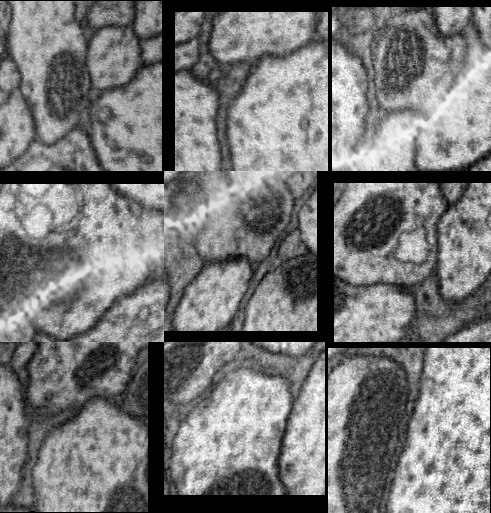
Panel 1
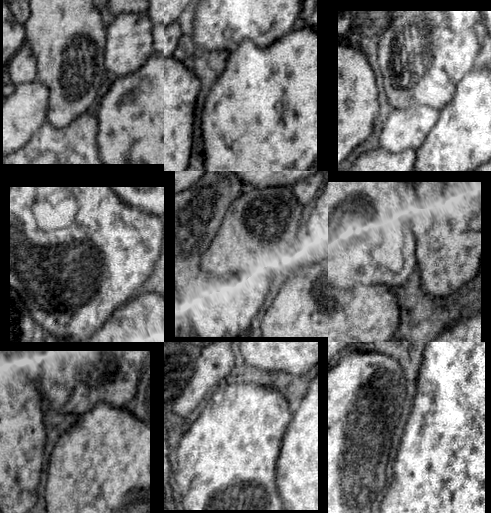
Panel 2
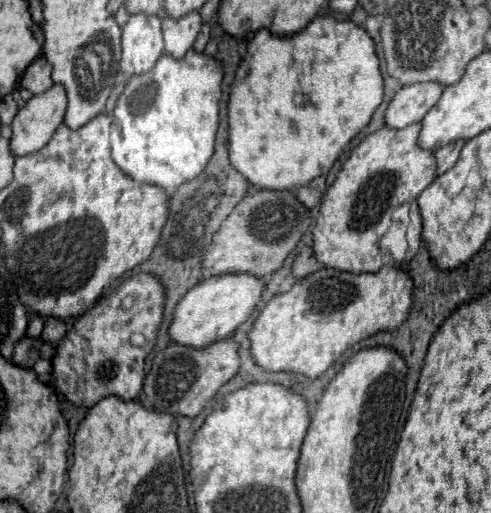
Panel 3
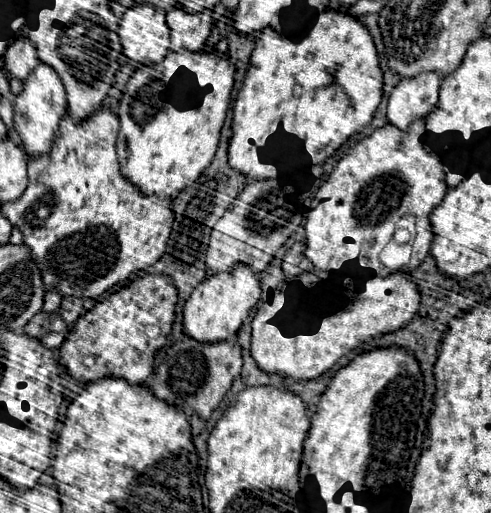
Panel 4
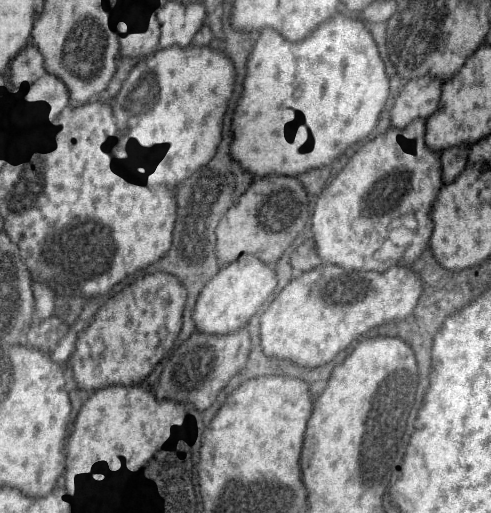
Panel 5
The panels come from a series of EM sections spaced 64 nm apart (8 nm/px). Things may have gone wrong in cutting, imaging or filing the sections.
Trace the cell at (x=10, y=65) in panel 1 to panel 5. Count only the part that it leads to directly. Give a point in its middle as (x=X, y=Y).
(x=28, y=67)

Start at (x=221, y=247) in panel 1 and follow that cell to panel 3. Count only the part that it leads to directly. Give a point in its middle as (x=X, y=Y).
(x=268, y=227)

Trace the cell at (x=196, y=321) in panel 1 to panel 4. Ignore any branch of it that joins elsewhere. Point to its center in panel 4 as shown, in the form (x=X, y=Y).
(x=222, y=302)

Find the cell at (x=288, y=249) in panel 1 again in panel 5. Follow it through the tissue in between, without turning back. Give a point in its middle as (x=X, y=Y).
(x=305, y=257)

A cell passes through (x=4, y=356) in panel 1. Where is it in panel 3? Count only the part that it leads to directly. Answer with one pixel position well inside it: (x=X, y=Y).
(x=29, y=348)

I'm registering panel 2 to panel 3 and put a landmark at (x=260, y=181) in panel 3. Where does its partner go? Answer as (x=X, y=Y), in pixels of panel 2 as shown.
(x=258, y=175)

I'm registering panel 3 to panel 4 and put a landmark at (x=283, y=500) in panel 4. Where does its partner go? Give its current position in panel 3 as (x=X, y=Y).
(x=286, y=496)

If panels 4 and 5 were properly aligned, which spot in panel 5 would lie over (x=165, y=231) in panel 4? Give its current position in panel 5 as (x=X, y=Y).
(x=164, y=226)

